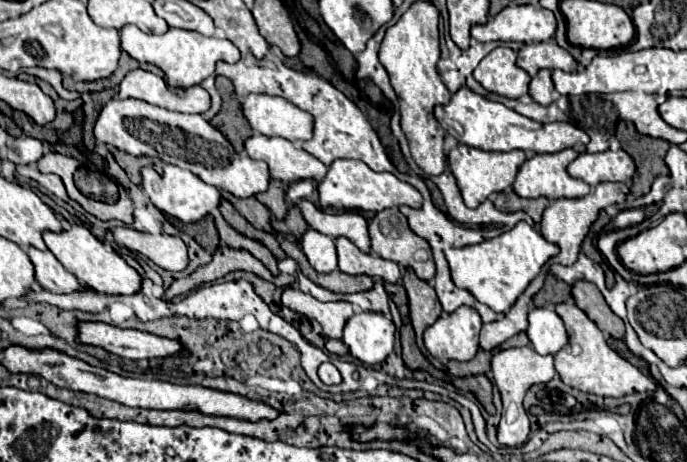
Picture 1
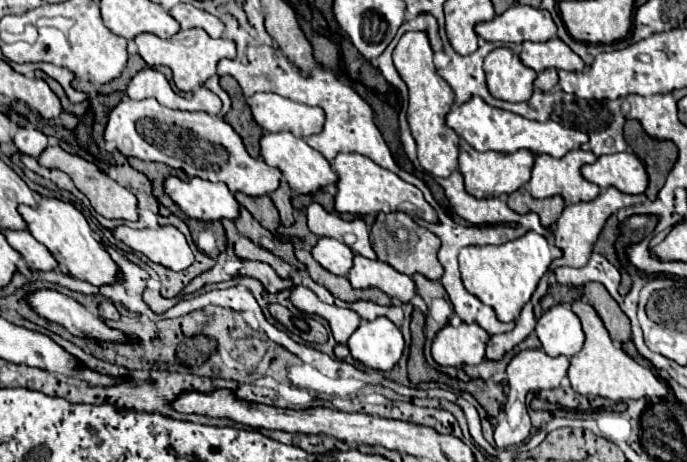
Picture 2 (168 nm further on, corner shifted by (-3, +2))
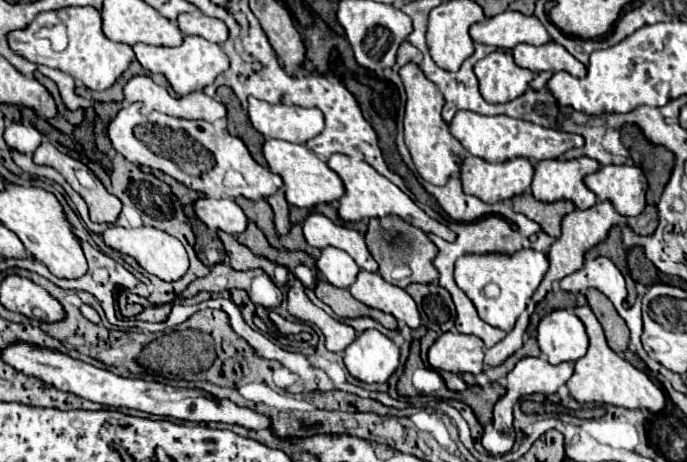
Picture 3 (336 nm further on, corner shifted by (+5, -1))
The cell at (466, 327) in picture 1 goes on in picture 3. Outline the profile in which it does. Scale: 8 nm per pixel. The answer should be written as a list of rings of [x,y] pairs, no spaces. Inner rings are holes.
[[[444,333],[428,351],[428,363],[436,371],[472,373],[478,375],[484,369],[484,343],[474,335]]]

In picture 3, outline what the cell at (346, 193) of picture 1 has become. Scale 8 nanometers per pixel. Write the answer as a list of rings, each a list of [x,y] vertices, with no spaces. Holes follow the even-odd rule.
[[[336,153],[336,155],[332,155],[328,159],[328,167],[338,173],[338,177],[342,179],[344,189],[346,189],[344,195],[340,197],[340,201],[338,201],[338,215],[340,215],[340,219],[344,219],[344,221],[362,221],[362,219],[370,219],[370,217],[398,215],[406,223],[422,229],[424,233],[434,233],[434,235],[438,235],[438,237],[442,237],[446,241],[454,241],[456,235],[446,225],[442,225],[436,219],[428,217],[406,193],[402,193],[390,179],[386,179],[384,175],[380,175],[368,163],[354,161],[354,159],[346,157],[346,155]]]

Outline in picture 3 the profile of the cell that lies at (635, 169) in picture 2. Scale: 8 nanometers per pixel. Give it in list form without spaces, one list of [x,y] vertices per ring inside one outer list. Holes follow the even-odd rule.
[[[602,165],[584,183],[600,201],[612,201],[620,215],[638,215],[646,207],[646,177],[636,165]]]

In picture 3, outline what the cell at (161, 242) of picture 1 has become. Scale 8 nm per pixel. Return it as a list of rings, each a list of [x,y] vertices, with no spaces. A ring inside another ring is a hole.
[[[108,227],[104,233],[102,233],[102,239],[108,247],[124,253],[124,255],[130,255],[134,257],[142,269],[146,269],[148,273],[164,279],[164,281],[176,281],[180,279],[186,271],[188,271],[188,255],[186,255],[186,249],[182,247],[182,243],[160,231],[160,229],[154,229],[154,227],[138,227],[138,229],[124,229],[124,227]]]

